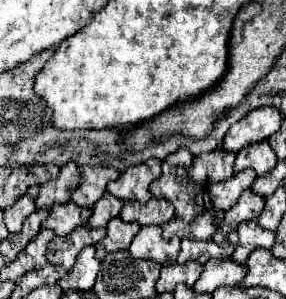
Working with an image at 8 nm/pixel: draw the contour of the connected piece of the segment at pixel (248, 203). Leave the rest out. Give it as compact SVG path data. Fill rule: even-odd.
M245 190L245 192L239 196L237 204L225 212L223 224L221 224L219 232L215 232L213 240L215 240L217 244L223 242L223 240L225 240L225 234L227 234L229 230L235 230L239 222L257 218L257 216L263 212L263 206L265 206L265 198L255 196L255 192L251 192L251 190Z

